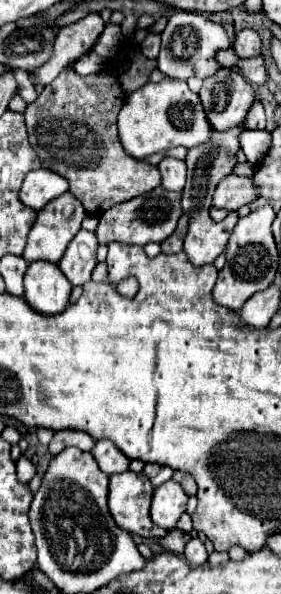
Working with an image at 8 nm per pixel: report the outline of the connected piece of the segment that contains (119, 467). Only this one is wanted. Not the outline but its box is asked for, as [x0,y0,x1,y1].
[92,440,130,474]

